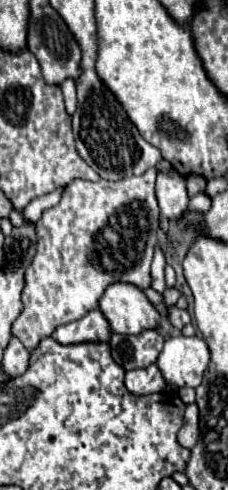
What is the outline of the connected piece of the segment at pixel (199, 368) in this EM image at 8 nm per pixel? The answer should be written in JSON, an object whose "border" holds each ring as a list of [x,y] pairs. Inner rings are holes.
{"border":[[[175,336],[165,340],[165,346],[157,358],[157,368],[161,370],[167,384],[173,386],[199,386],[203,372],[209,362],[209,350],[203,338]]]}

